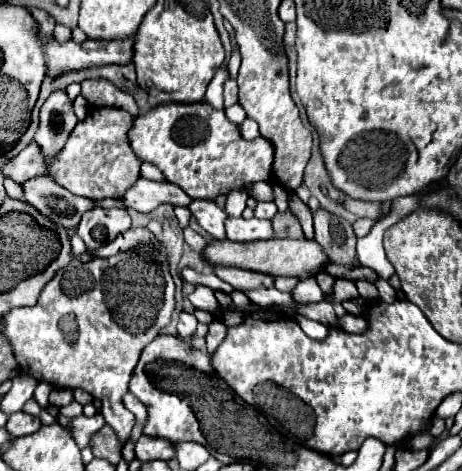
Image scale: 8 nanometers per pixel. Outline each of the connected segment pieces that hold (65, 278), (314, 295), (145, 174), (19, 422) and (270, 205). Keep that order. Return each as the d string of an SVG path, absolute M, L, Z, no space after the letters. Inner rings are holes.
M140 244L140 246L136 246L136 248L130 248L130 250L120 252L120 254L116 254L116 256L110 256L110 258L94 258L94 260L90 260L90 262L70 260L70 264L68 264L66 268L58 270L56 276L44 286L44 290L42 290L42 294L40 294L36 306L32 306L32 308L14 308L14 310L10 310L10 312L4 316L2 322L4 322L4 334L8 336L8 340L10 340L12 346L14 346L14 356L16 356L16 360L18 360L20 372L28 372L28 374L36 376L38 380L44 380L44 382L48 382L48 384L52 384L52 386L60 386L60 388L82 388L82 390L90 392L94 398L102 400L102 416L104 416L106 424L114 430L114 434L118 436L120 444L124 446L126 440L130 438L132 428L135 424L135 416L120 404L120 396L124 396L124 392L128 392L128 382L130 382L130 378L132 378L132 370L134 370L136 364L138 364L140 352L144 350L144 346L146 346L148 342L152 342L152 340L160 334L160 330L162 330L164 326L168 326L172 312L174 312L174 280L172 280L172 276L170 276L170 266L168 266L168 256L166 256L166 252L164 252L164 246L156 248L156 246L152 246L152 244Z
M300 280L296 284L296 288L290 292L294 304L312 304L312 302L320 302L324 300L324 294L320 290L320 286L316 284L316 280Z
M142 162L142 166L140 166L140 176L142 176L142 178L148 178L148 180L158 180L158 182L164 180L164 176L158 172L158 168L156 168L154 164L148 164L148 162Z
M16 412L16 414L10 414L8 424L6 424L6 430L8 430L12 436L18 438L18 436L34 434L40 426L42 426L40 418L30 416L30 414L26 414L26 412Z
M258 202L258 206L256 206L256 218L272 220L276 212L278 212L278 208L274 202Z

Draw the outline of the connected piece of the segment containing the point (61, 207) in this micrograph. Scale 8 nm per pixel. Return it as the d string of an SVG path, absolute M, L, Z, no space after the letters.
M36 176L26 180L22 184L22 192L22 202L36 208L42 216L50 218L58 228L64 230L74 230L80 216L88 208L94 208L92 200L70 194L66 188L54 182L52 176Z

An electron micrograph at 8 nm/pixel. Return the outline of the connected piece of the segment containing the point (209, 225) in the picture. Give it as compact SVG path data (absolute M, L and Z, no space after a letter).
M192 200L188 206L196 222L216 240L224 240L224 216L226 212L216 206L214 200Z

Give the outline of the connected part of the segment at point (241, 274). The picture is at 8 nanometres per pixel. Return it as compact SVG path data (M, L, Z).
M212 266L214 274L224 282L232 284L236 290L252 290L252 288L272 288L272 276L252 270L242 270L234 266Z

